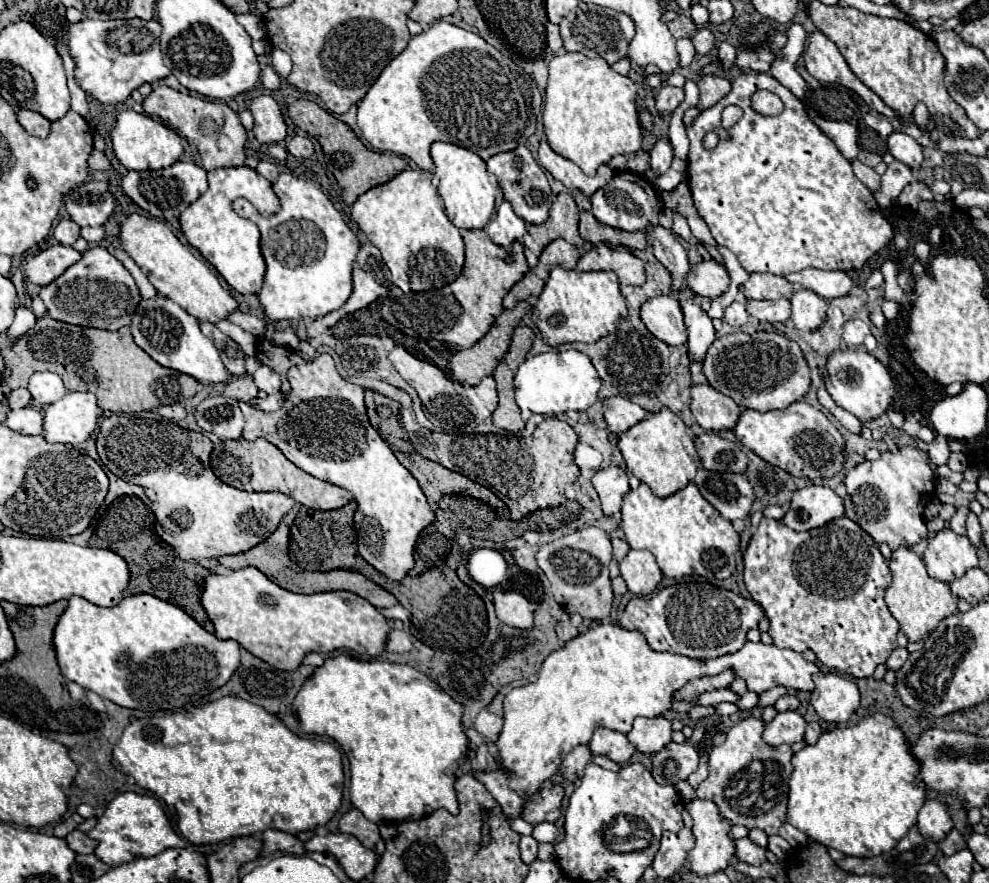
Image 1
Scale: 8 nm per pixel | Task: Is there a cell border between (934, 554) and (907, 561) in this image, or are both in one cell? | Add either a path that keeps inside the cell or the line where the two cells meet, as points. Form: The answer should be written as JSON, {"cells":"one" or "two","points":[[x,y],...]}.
{"cells":"two","points":[[922,557],[927,573],[933,579],[950,584]]}

